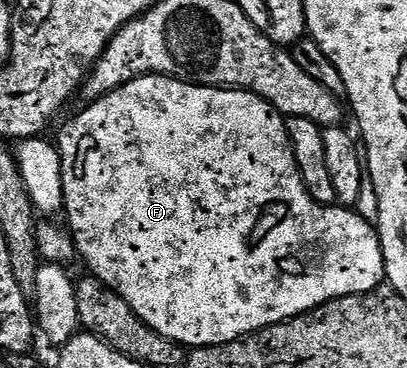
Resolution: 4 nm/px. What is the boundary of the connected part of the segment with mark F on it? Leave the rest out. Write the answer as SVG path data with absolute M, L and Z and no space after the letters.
M149 73L147 77L138 77L135 81L129 81L126 85L120 86L116 91L106 93L97 98L79 117L74 117L62 129L62 134L56 138L59 153L62 154L62 199L64 202L64 218L70 226L68 232L74 238L74 248L79 258L86 260L86 265L91 274L103 281L110 290L124 299L128 307L142 322L148 327L152 327L160 335L164 335L169 341L175 341L177 345L183 347L197 347L199 345L223 345L232 343L236 339L246 337L249 333L258 333L266 329L269 325L275 325L281 321L291 321L293 317L305 315L310 309L315 309L317 305L328 303L337 297L347 297L357 293L371 293L373 289L379 288L383 284L386 275L386 264L382 258L382 244L378 242L378 230L373 224L370 225L361 217L354 213L353 208L339 207L337 204L319 205L312 199L309 189L306 188L304 179L298 170L298 164L294 158L294 148L290 146L290 136L286 130L286 117L279 113L273 105L268 104L263 97L258 97L255 93L248 93L245 89L227 89L225 87L215 87L213 85L194 85L190 81L181 81L169 75L161 73Z

